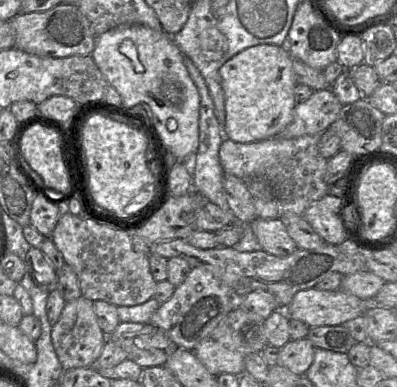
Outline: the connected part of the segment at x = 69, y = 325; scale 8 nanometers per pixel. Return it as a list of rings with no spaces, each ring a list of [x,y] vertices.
[[[81,296],[66,302],[58,321],[52,326],[51,339],[64,370],[92,367],[107,340],[94,312],[94,301]]]

